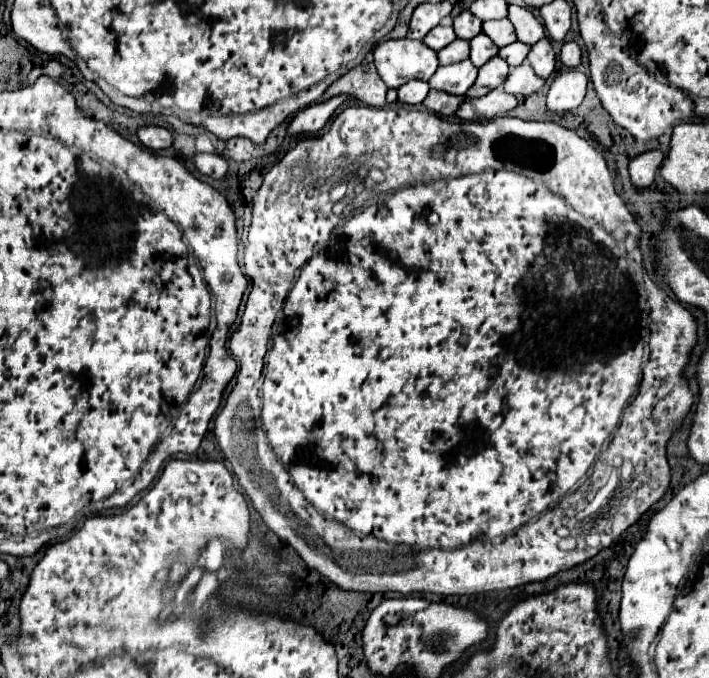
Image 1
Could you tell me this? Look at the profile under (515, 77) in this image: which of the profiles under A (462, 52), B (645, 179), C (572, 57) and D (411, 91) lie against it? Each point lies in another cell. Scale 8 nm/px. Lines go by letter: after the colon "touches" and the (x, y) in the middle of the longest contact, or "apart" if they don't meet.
A: apart
B: apart
C: apart
D: apart

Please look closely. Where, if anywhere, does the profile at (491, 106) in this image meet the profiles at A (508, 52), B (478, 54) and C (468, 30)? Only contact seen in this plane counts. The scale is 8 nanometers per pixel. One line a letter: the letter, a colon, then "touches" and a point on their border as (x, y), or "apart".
A: apart
B: apart
C: apart

